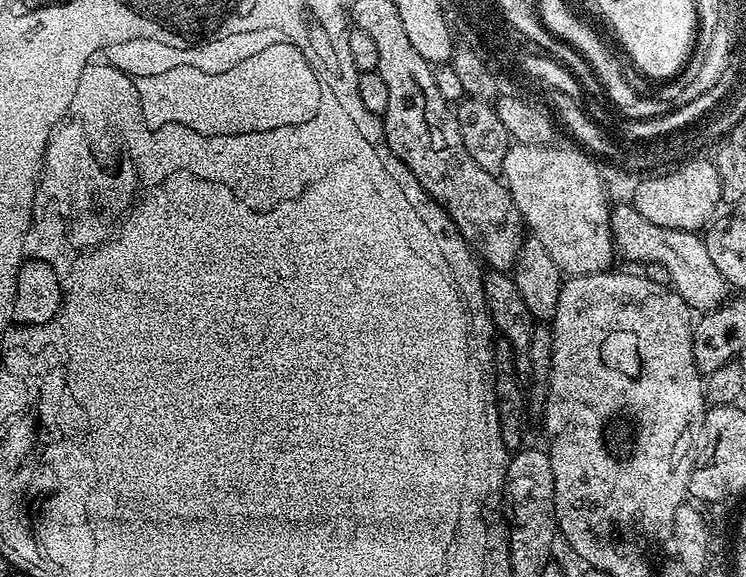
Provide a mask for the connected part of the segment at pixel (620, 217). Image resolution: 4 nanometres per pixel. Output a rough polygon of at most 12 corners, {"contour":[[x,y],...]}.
{"contour":[[624,202],[612,243],[637,266],[666,266],[693,313],[730,300],[695,232],[654,226]]}

